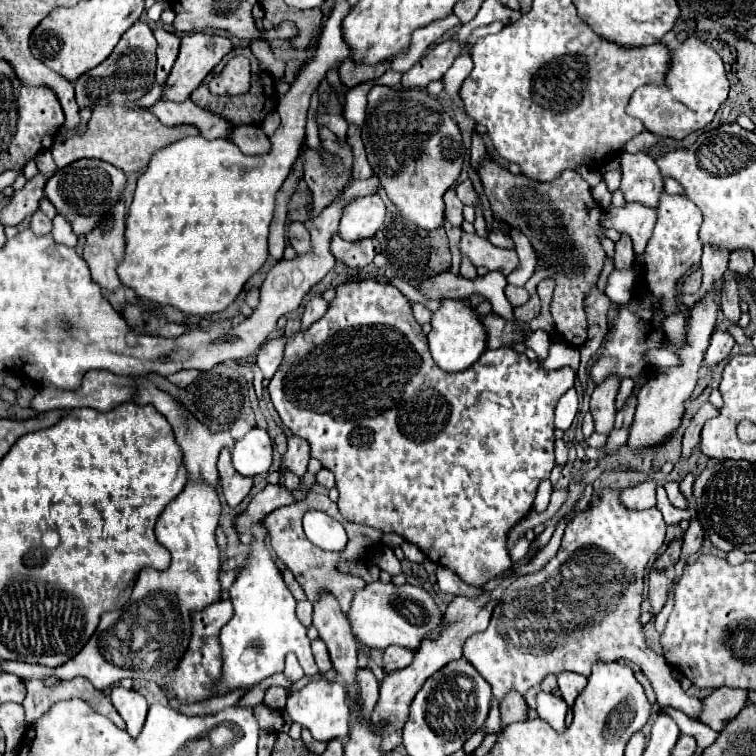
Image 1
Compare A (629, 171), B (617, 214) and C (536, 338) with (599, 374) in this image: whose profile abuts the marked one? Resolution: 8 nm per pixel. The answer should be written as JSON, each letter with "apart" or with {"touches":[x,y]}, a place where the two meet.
{"A":{"touches":[658,200]},"B":{"touches":[652,231]},"C":"apart"}

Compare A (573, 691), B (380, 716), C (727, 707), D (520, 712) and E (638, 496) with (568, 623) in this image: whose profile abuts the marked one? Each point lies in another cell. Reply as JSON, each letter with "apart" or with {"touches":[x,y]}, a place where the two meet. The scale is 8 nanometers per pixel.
{"A":{"touches":[572,671]},"B":{"touches":[490,618]},"C":{"touches":[701,709]},"D":{"touches":[511,691]},"E":{"touches":[631,509]}}

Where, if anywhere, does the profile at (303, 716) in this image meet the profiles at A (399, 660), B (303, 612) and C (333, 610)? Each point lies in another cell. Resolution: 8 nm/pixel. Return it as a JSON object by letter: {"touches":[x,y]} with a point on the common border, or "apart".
{"A":"apart","B":"apart","C":{"touches":[345,689]}}

